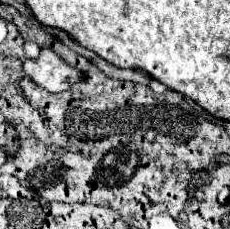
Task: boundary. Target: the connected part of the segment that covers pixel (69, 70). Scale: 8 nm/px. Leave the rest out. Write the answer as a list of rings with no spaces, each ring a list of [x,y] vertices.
[[[41,48],[39,58],[23,62],[25,74],[49,92],[63,92],[83,78],[83,72],[65,62],[51,48]]]

